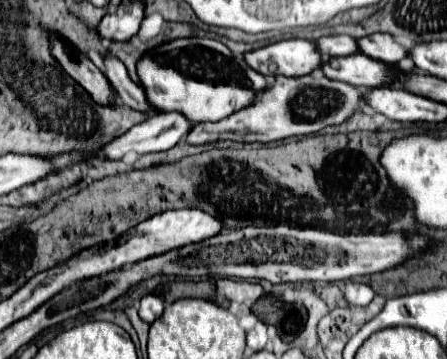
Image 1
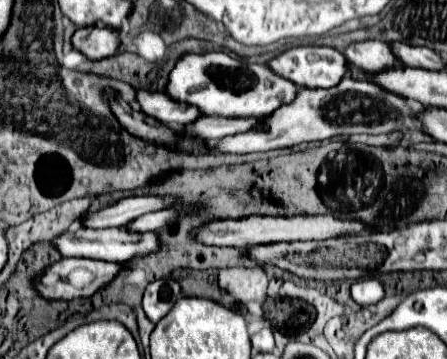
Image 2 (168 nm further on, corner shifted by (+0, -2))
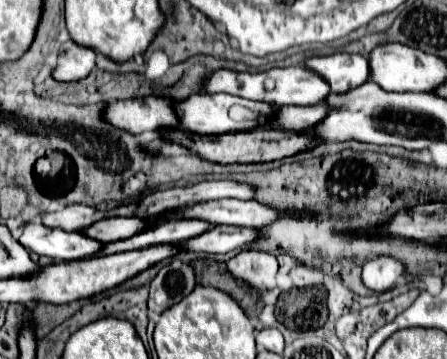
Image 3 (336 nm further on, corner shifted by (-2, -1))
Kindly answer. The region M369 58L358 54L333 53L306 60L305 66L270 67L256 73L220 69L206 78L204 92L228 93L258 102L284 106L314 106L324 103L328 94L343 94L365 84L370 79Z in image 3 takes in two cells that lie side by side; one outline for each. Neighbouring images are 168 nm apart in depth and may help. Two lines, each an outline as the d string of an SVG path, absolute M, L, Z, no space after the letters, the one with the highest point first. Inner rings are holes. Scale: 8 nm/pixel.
M333 53L306 60L307 68L327 80L332 93L343 94L370 79L369 58L358 54Z
M289 66L288 68L270 67L257 70L256 73L237 72L220 69L206 78L204 92L209 94L228 93L258 102L269 102L281 108L284 106L314 106L324 103L328 94L332 93L327 80L305 66Z

